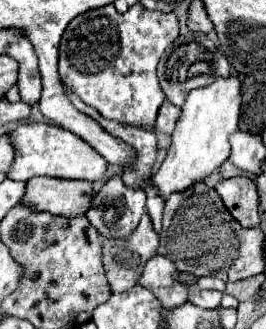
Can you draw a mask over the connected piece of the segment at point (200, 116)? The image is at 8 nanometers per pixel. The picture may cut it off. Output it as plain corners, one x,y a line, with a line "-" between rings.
229,76
227,80
217,80
217,84
197,88
197,90
189,92
187,102
183,104
181,110
183,110
183,114
181,114
181,118
173,130
173,142
171,142
171,148
167,150
167,158
163,160
157,174
151,176
151,184
157,188
157,192
163,200
167,200
169,194
173,194
173,192
183,192
183,190
191,188
193,184
203,182
213,170
217,170
229,158
229,154
231,154
229,136
237,130
237,124
239,124
241,80
237,76

